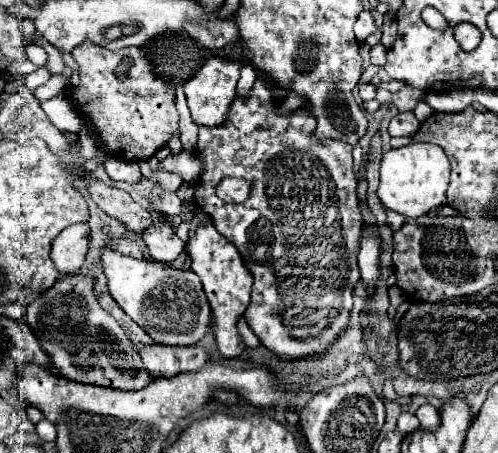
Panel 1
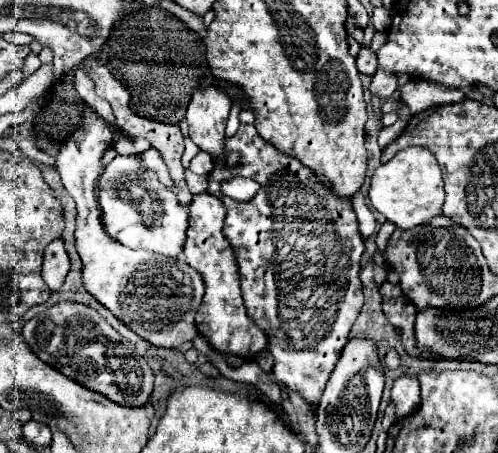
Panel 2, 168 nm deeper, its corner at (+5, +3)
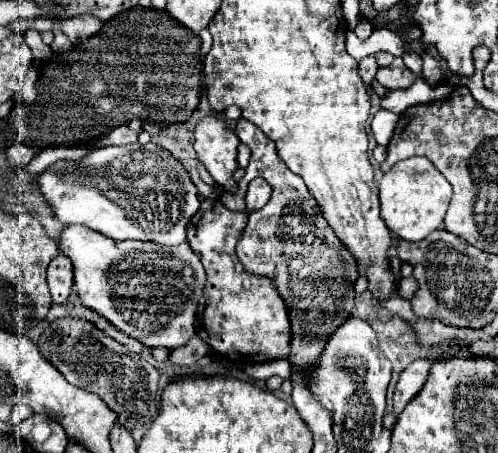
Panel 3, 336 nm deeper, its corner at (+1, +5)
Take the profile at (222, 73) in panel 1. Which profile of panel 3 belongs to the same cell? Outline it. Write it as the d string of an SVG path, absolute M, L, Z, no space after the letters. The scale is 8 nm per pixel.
M204 117L194 131L196 157L208 169L212 179L228 193L236 193L238 183L234 171L238 169L238 145L240 139L220 117Z

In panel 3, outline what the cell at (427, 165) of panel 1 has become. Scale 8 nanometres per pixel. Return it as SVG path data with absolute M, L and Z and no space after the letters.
M422 157L402 159L388 173L384 173L380 181L382 219L386 221L388 229L404 241L420 241L432 231L440 229L450 197L450 183L444 179L444 175L440 175L440 171L436 171L436 167L432 167L432 163L428 163L428 159Z

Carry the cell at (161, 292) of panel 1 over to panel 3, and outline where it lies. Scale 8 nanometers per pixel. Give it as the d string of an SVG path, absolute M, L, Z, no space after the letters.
M80 225L62 231L60 251L72 261L74 285L84 307L96 311L124 335L146 347L176 349L194 337L204 267L190 243L158 245L152 241L114 241Z

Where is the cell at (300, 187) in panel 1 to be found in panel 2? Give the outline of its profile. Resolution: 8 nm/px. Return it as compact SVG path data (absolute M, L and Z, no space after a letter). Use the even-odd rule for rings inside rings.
M240 125L238 133L226 137L224 153L240 153L238 165L228 165L226 155L216 157L214 171L208 175L208 193L218 197L226 207L224 237L236 251L240 265L242 297L248 317L266 333L268 349L274 357L272 373L278 381L298 391L314 407L320 401L320 393L340 359L354 319L358 317L364 295L360 283L360 257L364 253L364 239L358 229L356 213L344 197L338 197L326 185L318 183L318 177L306 165L300 165L296 157L280 153L272 143L262 139L254 125ZM228 177L250 177L260 185L256 197L248 203L234 201L220 193L220 181Z

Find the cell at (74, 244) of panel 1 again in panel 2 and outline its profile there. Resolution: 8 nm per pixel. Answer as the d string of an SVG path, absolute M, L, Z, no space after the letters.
M58 237L44 249L44 265L42 265L42 279L50 287L50 291L56 291L62 287L64 277L70 271L70 257L64 249L64 239Z

